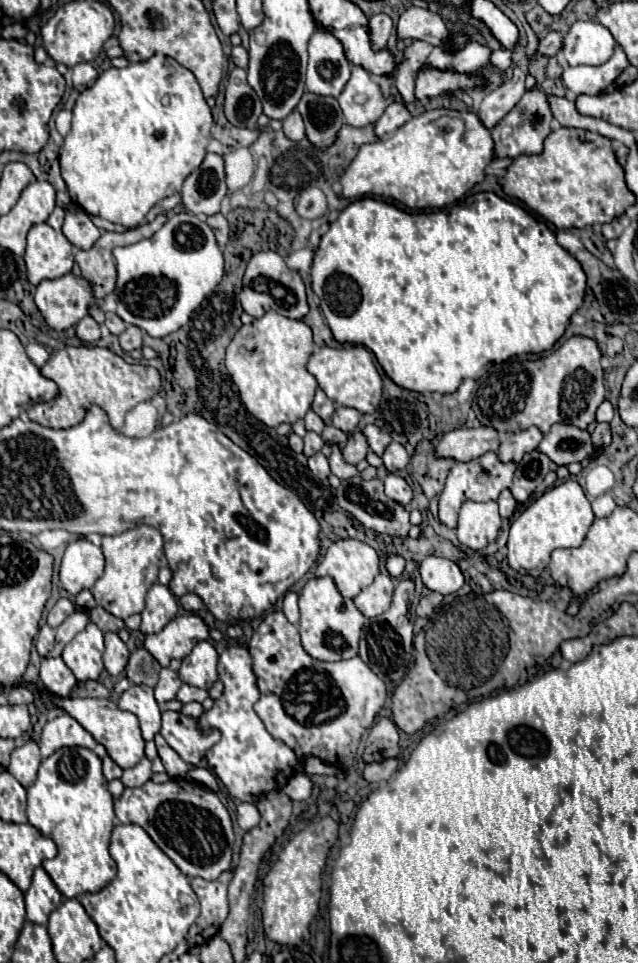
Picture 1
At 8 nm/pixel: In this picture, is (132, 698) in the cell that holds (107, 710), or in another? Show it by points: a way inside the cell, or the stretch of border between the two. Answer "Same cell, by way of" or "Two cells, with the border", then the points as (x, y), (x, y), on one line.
Two cells, with the border (115, 698), (116, 704), (122, 710), (127, 710), (135, 714), (135, 717), (138, 717), (139, 729), (142, 731), (144, 740), (147, 741)

